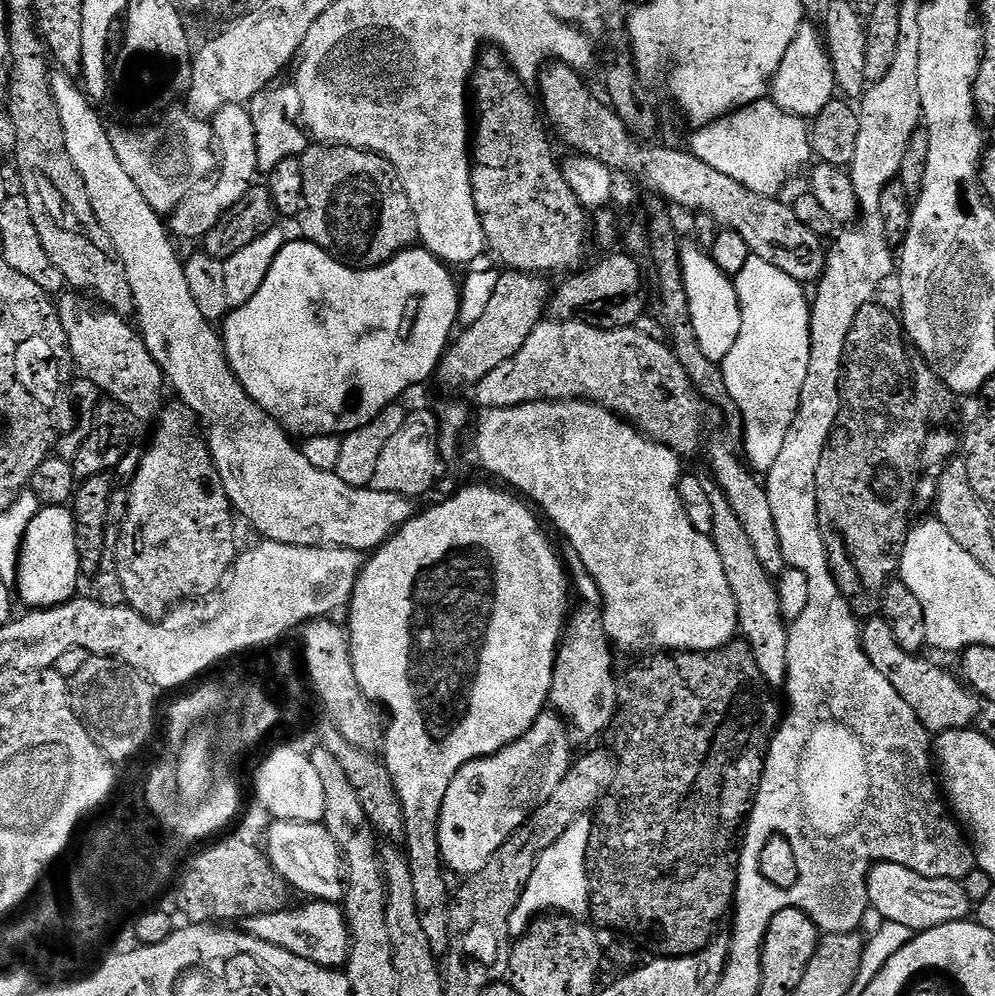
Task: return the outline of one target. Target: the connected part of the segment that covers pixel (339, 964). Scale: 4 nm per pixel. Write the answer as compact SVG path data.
M310 900L300 908L287 908L268 915L256 915L241 921L241 931L255 940L276 945L296 957L314 962L321 968L338 970L347 965L351 936L343 909L333 901Z

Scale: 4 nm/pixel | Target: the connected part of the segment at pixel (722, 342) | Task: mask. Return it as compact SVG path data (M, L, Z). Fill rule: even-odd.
M697 246L680 248L680 270L686 288L688 313L694 326L696 344L706 354L706 358L722 362L730 350L734 350L734 342L738 342L738 334L742 330L742 310L738 302L736 285L712 261L707 251Z

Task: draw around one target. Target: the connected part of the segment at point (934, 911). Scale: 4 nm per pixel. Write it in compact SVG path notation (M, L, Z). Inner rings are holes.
M877 862L867 869L868 902L881 921L898 922L898 926L911 928L913 933L927 932L943 924L968 920L974 905L966 898L966 890L959 880L926 878L906 866Z

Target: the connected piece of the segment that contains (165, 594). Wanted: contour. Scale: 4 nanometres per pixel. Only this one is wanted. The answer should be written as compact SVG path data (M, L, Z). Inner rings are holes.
M169 403L167 407L159 413L158 419L155 421L155 424L157 423L156 437L153 438L152 445L146 448L146 451L143 453L141 464L134 469L131 487L127 489L128 510L124 516L123 523L120 524L118 528L118 531L120 531L120 541L114 546L118 578L122 582L122 590L124 591L126 604L128 607L133 608L136 612L140 612L141 615L147 618L154 614L151 612L162 611L167 604L174 604L174 606L176 606L181 602L192 602L197 598L211 597L213 593L225 583L225 579L231 571L238 555L238 547L236 548L236 528L232 525L234 509L230 501L228 501L228 495L222 486L222 478L218 474L218 470L212 461L207 439L205 439L203 435L198 434L196 415L190 411L184 403L175 403L176 404L172 405Z

